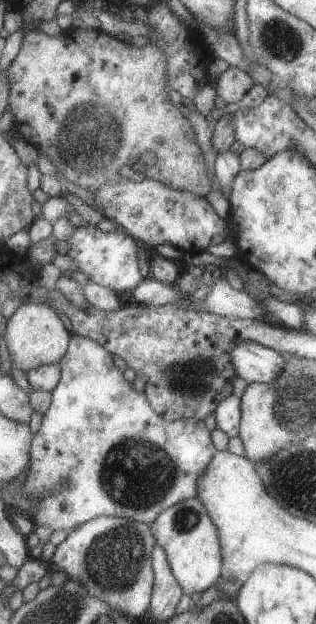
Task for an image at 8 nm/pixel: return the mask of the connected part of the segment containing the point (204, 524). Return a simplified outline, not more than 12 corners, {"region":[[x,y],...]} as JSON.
{"region":[[200,497],[162,512],[158,544],[186,594],[222,578],[221,532]]}

